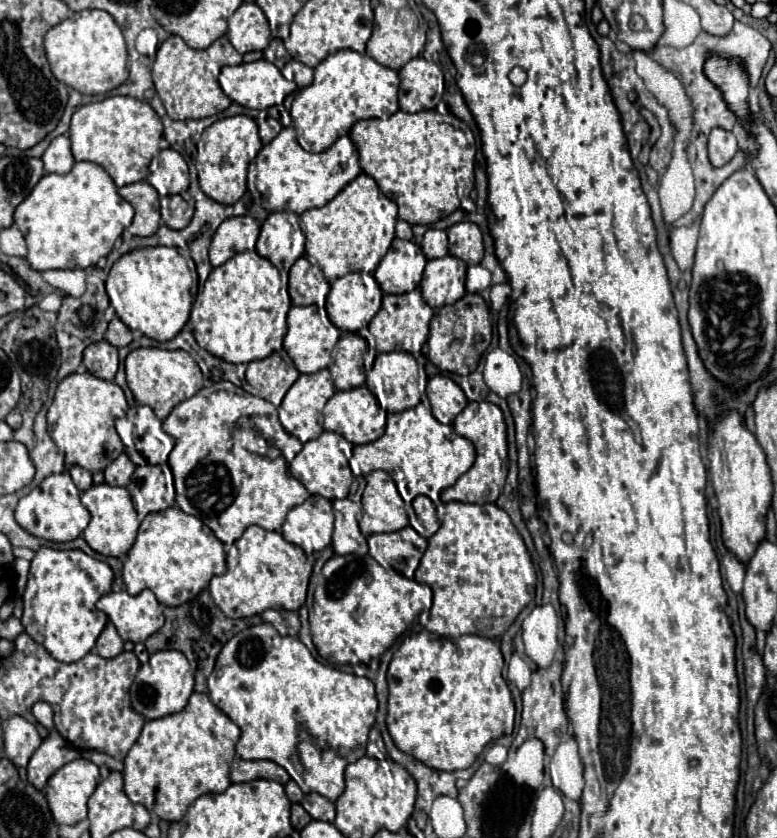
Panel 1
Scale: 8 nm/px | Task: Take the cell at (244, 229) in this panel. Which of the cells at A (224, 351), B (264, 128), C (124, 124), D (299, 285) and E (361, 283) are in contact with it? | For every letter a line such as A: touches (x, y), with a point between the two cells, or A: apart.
A: touches (233, 256)
B: apart
C: apart
D: apart
E: apart

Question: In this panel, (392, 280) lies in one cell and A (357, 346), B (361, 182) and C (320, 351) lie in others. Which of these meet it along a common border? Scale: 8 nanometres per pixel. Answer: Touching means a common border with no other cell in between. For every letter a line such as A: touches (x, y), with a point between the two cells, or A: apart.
A: apart
B: touches (383, 256)
C: apart

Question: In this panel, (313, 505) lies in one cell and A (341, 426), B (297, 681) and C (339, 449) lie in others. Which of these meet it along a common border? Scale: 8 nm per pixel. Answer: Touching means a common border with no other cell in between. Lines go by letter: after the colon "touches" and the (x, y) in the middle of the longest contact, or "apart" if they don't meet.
A: apart
B: apart
C: touches (322, 496)

